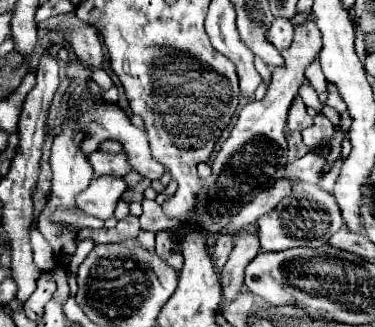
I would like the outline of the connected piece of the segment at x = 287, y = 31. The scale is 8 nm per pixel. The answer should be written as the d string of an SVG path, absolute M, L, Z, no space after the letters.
M273 18L273 22L269 24L269 30L267 30L267 38L273 46L277 46L277 50L289 48L291 42L293 42L293 24L291 24L291 20Z

